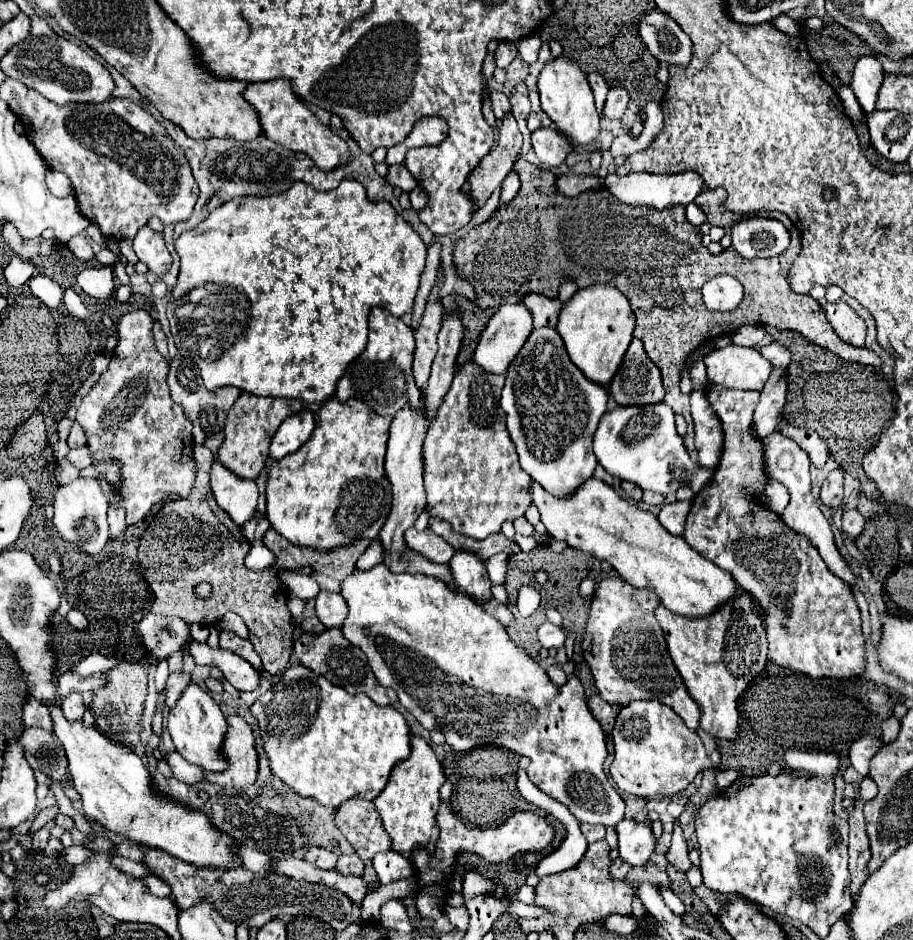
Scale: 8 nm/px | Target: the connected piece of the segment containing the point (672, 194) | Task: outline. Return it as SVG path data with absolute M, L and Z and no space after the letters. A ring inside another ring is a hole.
M685 171L685 173L677 173L677 175L629 173L625 177L619 177L613 173L613 175L607 175L603 183L619 201L629 203L629 205L649 205L655 209L665 209L669 205L689 205L703 191L701 175L695 171Z

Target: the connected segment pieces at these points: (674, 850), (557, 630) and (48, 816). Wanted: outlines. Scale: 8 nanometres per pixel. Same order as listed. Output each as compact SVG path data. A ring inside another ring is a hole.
M676 819L674 823L675 826L673 828L672 841L670 848L666 853L666 858L674 867L687 872L692 866L692 863L688 858L689 846L685 840L678 819Z
M547 621L539 627L539 643L545 649L561 649L565 645L565 633L561 627Z
M53 805L53 807L47 807L47 809L41 809L41 811L37 813L37 817L35 817L35 821L33 821L31 829L41 829L45 823L53 821L53 819L57 817L57 813L59 813L59 807L57 807L57 805Z

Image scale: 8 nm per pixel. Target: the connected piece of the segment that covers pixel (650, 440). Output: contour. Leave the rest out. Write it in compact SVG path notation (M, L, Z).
M657 403L657 405L619 405L613 411L607 411L601 421L599 427L595 431L595 441L593 441L593 451L597 455L597 461L605 467L607 473L611 473L613 477L619 477L623 481L631 481L635 485L639 485L643 491L653 491L653 493L661 493L667 495L671 491L677 491L683 485L691 485L695 487L697 475L703 473L691 459L689 453L683 445L683 437L677 433L675 429L675 411L667 405L667 403Z

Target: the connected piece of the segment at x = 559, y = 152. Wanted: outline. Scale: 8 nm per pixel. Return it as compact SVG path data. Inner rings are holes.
M553 127L533 131L531 133L531 147L533 147L535 155L541 159L541 163L547 167L561 165L565 161L567 153L573 149L565 141L565 137Z

